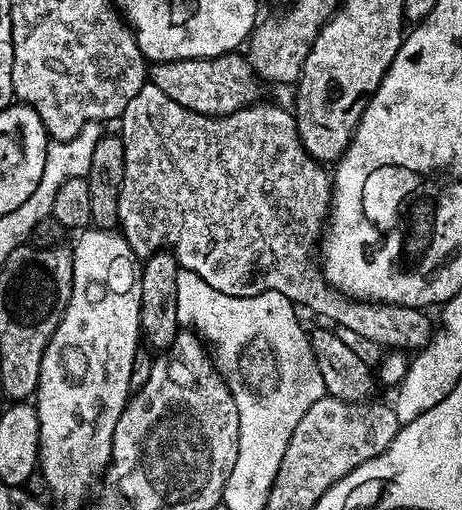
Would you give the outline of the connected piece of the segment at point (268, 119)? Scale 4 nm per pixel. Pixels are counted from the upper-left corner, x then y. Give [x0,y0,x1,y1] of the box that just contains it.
[118,82,432,350]

